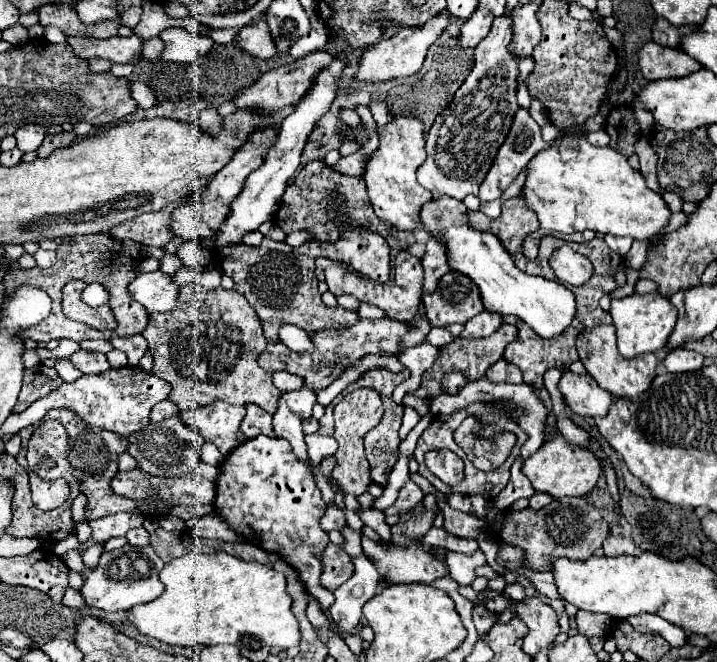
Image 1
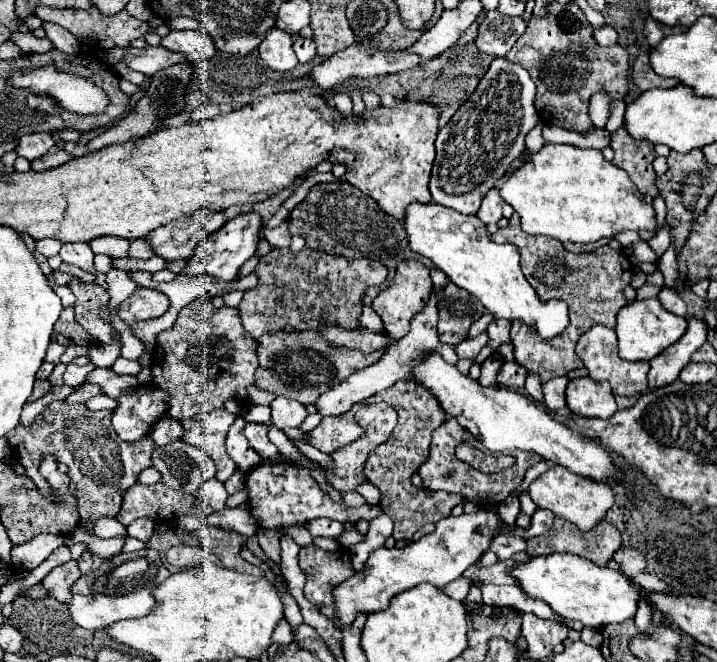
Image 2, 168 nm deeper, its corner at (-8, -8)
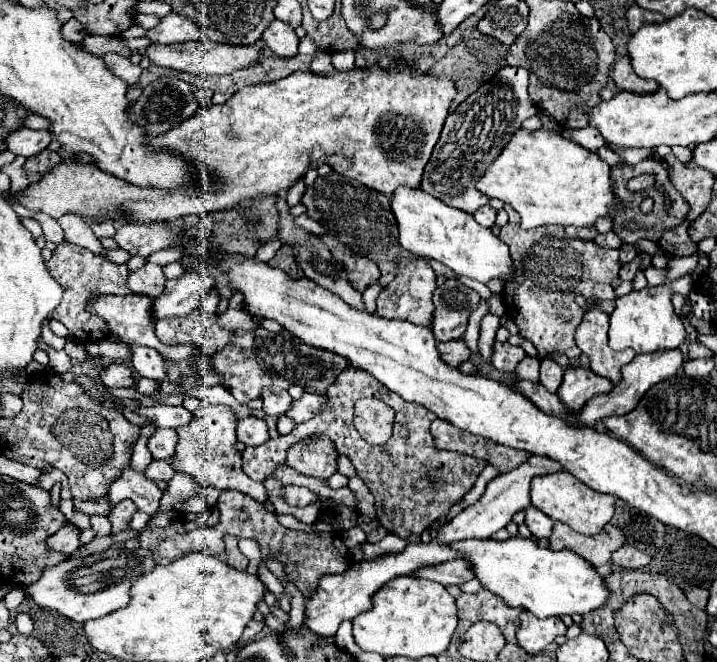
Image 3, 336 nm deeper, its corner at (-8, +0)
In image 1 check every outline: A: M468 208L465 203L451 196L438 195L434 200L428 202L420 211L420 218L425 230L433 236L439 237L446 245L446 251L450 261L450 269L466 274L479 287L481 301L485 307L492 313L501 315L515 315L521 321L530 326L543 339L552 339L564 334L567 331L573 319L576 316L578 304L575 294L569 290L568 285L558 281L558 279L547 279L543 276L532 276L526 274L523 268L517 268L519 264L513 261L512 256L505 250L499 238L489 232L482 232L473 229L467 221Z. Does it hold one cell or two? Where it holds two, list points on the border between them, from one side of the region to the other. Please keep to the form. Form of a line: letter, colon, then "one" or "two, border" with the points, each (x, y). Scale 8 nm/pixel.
A: one

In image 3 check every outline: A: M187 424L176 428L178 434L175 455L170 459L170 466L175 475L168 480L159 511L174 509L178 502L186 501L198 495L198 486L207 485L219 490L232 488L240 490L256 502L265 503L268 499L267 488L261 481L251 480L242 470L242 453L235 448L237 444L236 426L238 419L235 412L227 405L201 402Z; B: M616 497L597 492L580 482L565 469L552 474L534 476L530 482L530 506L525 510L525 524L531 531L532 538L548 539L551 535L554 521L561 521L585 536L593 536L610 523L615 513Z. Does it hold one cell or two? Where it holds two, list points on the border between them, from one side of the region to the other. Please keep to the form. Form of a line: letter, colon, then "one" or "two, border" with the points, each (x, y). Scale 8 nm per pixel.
A: two, border (175, 471), (186, 472), (199, 485)
B: two, border (530, 505), (537, 507), (553, 521)

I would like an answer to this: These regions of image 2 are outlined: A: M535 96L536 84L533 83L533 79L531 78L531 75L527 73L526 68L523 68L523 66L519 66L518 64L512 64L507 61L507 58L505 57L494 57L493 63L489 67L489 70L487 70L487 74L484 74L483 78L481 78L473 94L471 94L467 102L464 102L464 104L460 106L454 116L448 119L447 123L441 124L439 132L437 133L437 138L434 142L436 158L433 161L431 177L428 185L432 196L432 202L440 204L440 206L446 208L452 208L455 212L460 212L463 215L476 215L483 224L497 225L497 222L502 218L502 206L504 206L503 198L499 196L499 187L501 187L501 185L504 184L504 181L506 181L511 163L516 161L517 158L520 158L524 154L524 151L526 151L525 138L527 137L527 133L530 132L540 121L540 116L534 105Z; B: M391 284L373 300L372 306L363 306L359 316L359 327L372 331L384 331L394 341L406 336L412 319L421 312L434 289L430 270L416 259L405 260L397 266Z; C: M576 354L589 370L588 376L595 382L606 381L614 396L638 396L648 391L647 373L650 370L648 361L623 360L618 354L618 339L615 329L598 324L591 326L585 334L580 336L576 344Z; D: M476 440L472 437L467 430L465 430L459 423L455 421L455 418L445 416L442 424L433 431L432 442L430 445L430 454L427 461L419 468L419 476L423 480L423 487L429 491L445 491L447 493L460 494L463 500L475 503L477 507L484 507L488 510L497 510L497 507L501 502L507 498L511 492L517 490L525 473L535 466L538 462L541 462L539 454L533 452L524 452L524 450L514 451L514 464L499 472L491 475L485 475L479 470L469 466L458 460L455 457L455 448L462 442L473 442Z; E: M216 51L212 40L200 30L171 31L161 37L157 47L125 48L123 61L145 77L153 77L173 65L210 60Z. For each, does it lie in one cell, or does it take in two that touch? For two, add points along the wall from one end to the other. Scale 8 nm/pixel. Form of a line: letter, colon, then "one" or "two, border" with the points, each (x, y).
A: two, border (506, 175), (482, 198), (476, 215)
B: two, border (372, 306), (372, 309), (380, 317), (384, 330)
C: one
D: one
E: two, border (160, 45), (181, 53), (188, 61)

